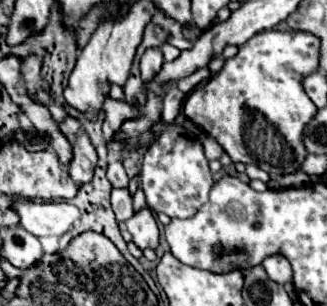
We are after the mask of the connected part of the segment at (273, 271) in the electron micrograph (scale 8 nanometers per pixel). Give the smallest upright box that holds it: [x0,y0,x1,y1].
[263,255,293,285]

